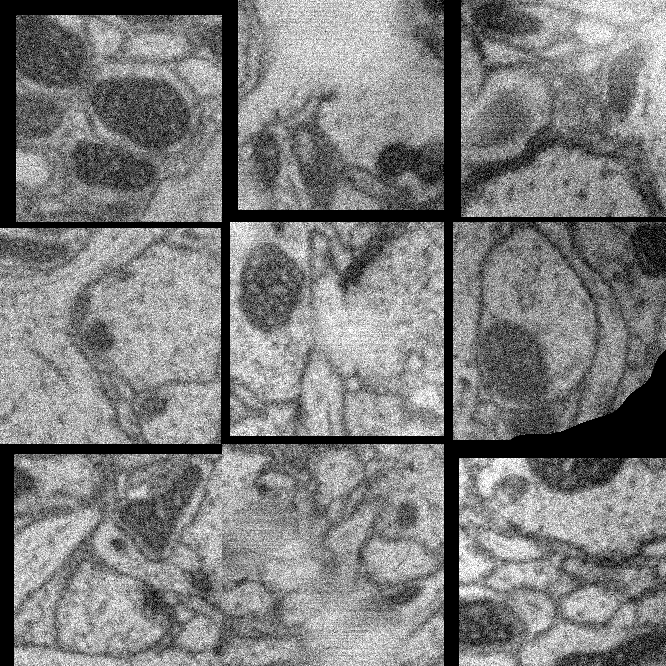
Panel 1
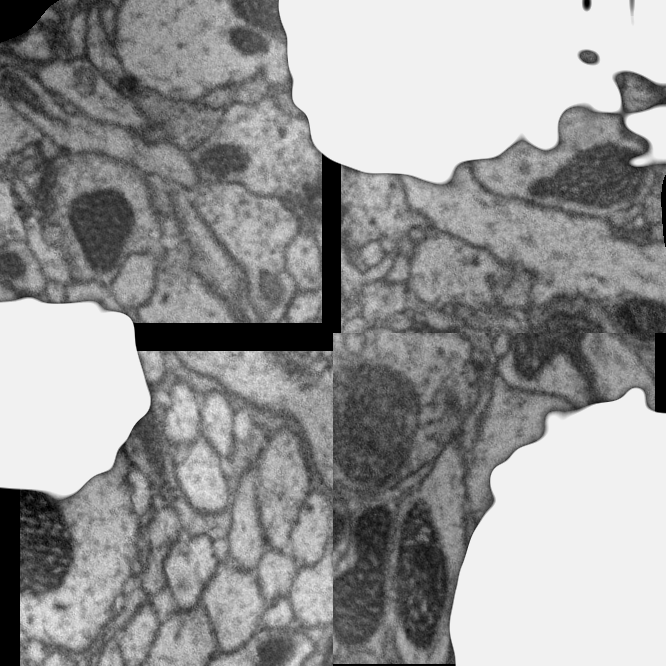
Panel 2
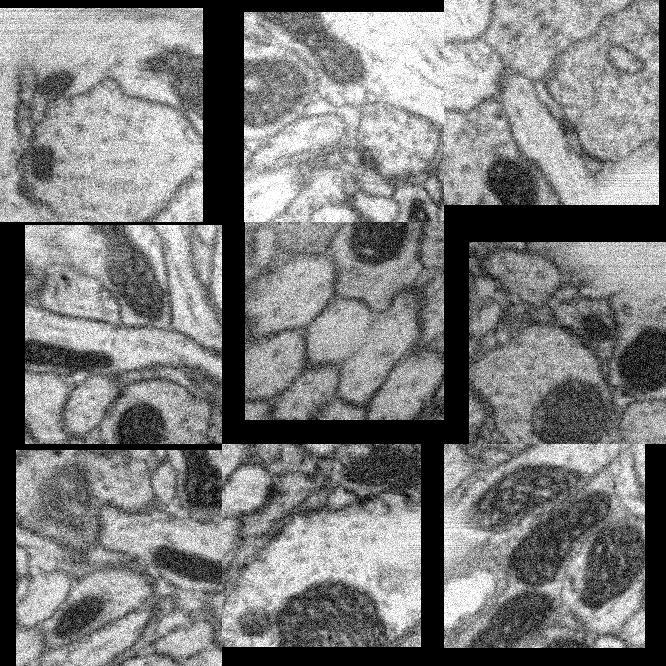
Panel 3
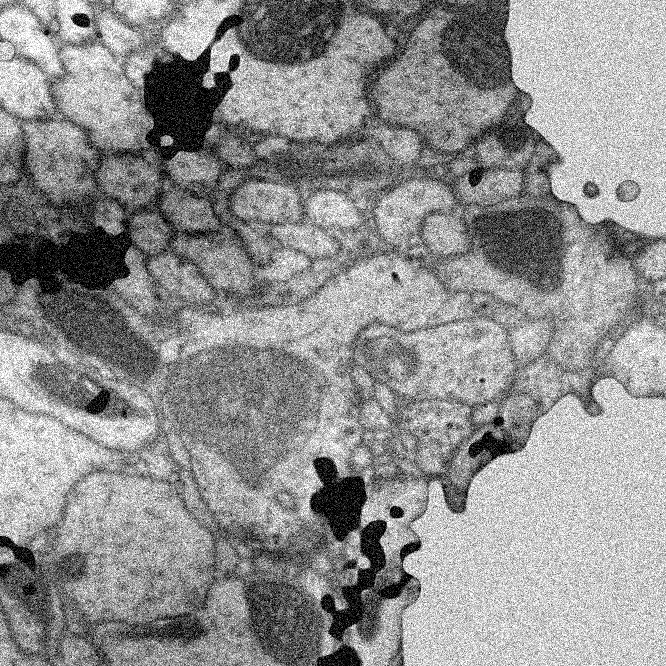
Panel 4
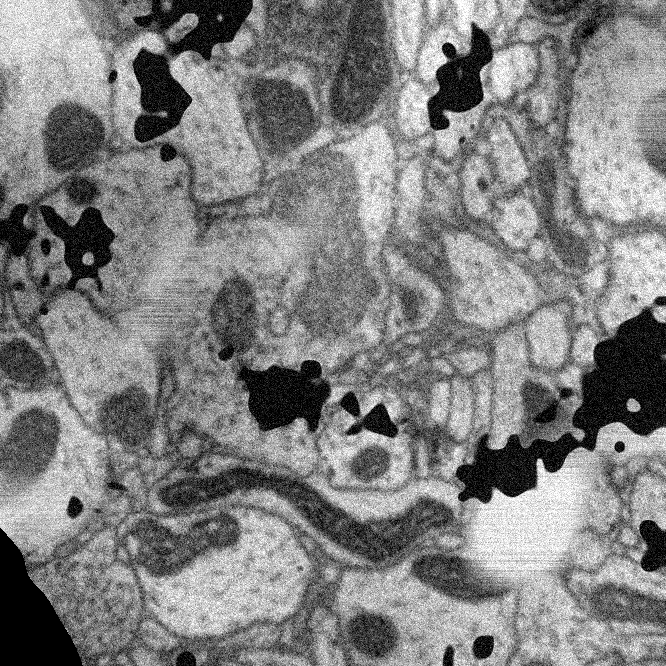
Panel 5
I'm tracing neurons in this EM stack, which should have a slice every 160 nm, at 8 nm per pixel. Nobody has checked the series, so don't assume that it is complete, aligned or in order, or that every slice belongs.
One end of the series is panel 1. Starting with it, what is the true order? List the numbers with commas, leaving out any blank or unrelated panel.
1, 3, 2, 4, 5

